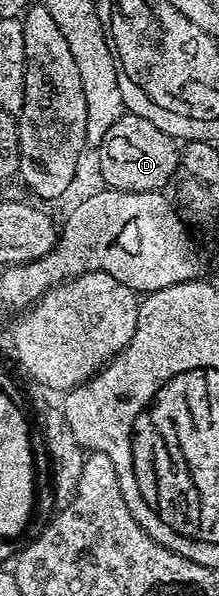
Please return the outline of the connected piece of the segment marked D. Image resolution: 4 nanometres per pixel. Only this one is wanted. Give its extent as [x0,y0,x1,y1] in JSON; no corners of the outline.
[98,113,181,192]

